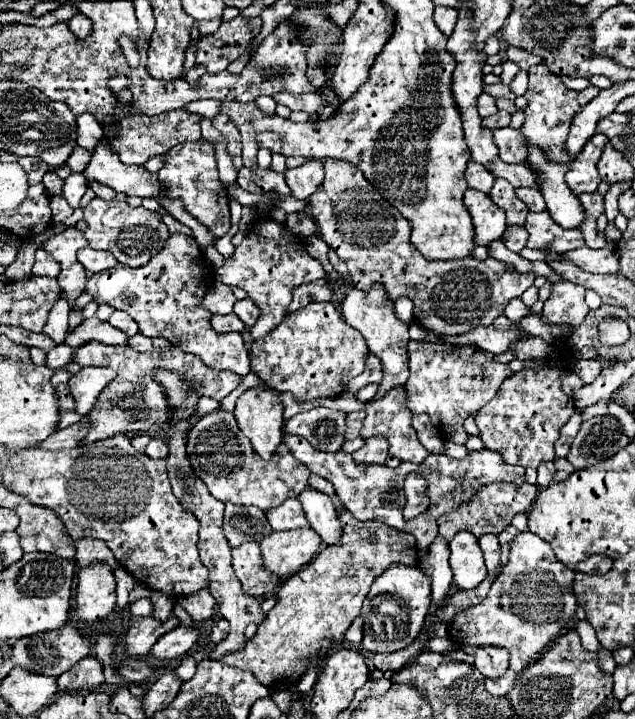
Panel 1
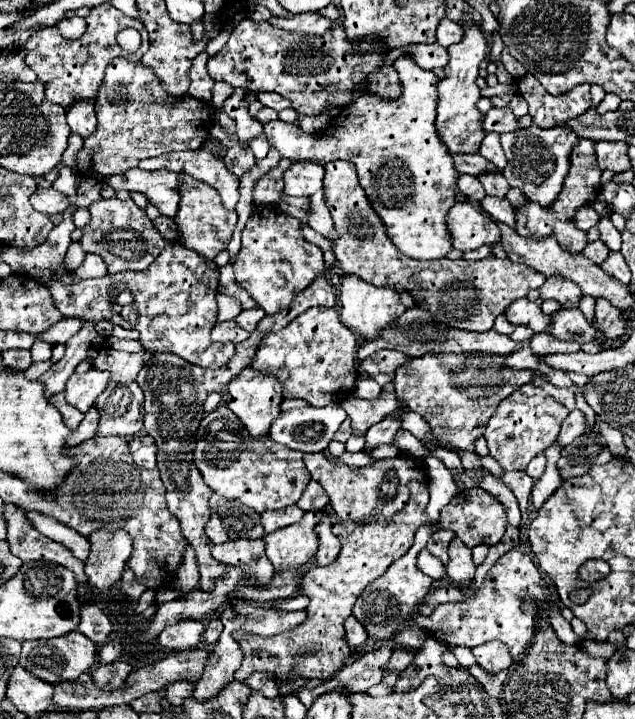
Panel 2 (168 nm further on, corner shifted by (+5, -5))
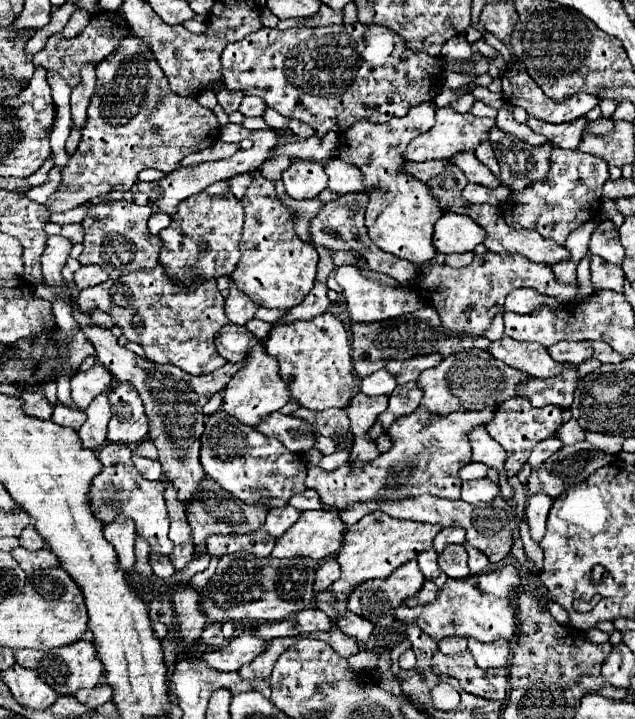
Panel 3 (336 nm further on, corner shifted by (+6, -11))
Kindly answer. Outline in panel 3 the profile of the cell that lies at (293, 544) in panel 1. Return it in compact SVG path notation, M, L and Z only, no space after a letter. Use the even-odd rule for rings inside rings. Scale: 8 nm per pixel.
M306 510L300 520L276 540L272 558L314 558L322 560L338 552L346 524L334 510Z

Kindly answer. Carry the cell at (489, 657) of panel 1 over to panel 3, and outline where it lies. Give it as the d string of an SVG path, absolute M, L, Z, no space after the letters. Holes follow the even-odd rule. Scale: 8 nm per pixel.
M468 640L468 650L482 670L506 668L508 660L510 660L510 648L508 648L506 640L496 640L490 644L482 644L478 640Z

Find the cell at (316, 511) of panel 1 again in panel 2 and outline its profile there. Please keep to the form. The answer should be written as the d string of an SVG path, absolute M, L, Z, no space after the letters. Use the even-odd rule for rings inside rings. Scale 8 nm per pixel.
M325 514L317 526L317 534L319 534L319 550L317 550L317 566L329 566L341 550L339 540L335 538L335 534L331 532L331 520L329 514Z

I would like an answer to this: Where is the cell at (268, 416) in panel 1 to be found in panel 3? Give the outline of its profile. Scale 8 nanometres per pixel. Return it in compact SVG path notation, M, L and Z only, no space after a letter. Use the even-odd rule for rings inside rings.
M258 344L256 348L252 348L252 352L246 360L246 366L240 368L228 382L224 396L222 396L222 410L226 414L238 418L240 422L256 428L268 414L280 410L288 400L290 400L288 386L284 384L284 380L278 374L278 362L274 358L270 358L266 354L266 350Z

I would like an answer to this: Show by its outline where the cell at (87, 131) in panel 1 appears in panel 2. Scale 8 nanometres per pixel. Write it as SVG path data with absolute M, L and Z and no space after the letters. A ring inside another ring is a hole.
M87 100L73 102L67 108L67 122L69 122L69 128L71 128L73 134L79 134L81 138L87 138L97 128L93 102L87 102Z

